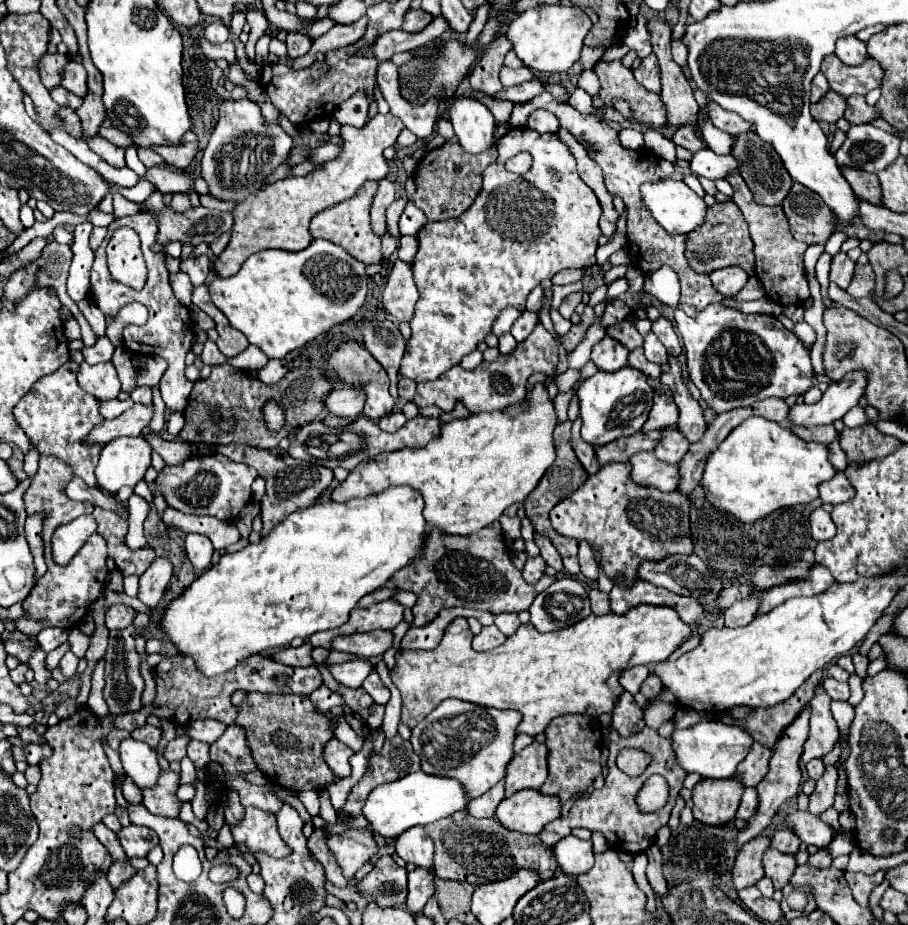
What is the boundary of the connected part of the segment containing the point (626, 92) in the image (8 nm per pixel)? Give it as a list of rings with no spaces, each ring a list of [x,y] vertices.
[[[599,61],[595,73],[601,81],[601,93],[593,99],[595,109],[613,107],[613,97],[619,97],[629,103],[633,109],[633,121],[639,125],[661,127],[667,121],[667,109],[659,93],[643,89],[633,77],[633,71],[621,61]]]

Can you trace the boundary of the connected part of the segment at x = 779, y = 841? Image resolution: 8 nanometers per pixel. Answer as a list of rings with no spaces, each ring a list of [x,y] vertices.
[[[777,829],[771,837],[771,847],[779,849],[781,853],[795,855],[799,851],[799,845],[801,845],[801,839],[791,829]]]

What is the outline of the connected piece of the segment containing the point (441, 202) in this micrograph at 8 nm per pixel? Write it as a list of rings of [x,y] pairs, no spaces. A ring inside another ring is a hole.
[[[499,123],[495,129],[495,145],[491,149],[487,149],[487,153],[467,153],[457,137],[451,137],[443,147],[429,151],[419,163],[417,169],[413,173],[413,181],[415,181],[415,193],[411,197],[411,201],[427,215],[429,221],[441,221],[441,219],[451,219],[461,215],[465,209],[471,207],[471,203],[475,201],[479,189],[481,189],[481,173],[487,165],[491,165],[497,159],[497,141],[509,131],[507,125]]]

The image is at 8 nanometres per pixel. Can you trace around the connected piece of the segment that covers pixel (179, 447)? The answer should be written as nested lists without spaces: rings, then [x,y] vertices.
[[[153,433],[145,435],[145,439],[163,457],[165,465],[181,465],[185,459],[189,459],[189,445],[185,441],[165,441]]]

